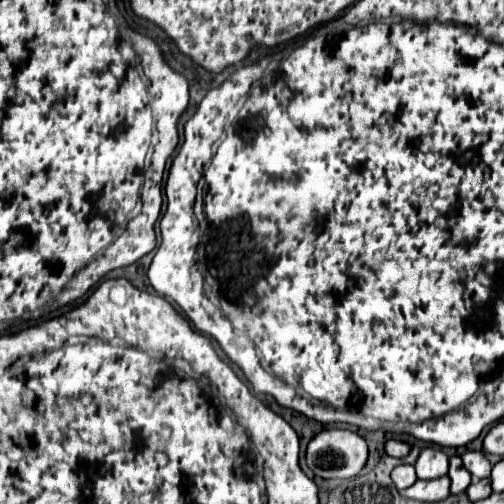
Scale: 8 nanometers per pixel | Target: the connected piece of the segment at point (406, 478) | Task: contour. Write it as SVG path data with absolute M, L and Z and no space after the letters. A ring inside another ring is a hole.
M400 464L392 470L392 480L398 486L398 490L404 490L404 488L412 486L418 478L416 478L416 472L414 472L412 464Z

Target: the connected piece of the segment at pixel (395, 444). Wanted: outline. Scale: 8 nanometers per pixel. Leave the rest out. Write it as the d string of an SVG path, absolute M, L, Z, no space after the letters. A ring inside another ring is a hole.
M388 440L384 444L384 450L388 456L394 456L394 458L404 458L408 452L410 452L410 444L408 442L400 442L400 440Z

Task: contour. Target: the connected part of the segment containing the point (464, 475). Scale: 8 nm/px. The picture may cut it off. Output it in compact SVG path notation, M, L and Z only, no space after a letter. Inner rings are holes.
M452 456L450 458L450 472L448 472L452 486L450 492L452 494L460 494L470 486L470 472L462 466L462 458L460 456Z

